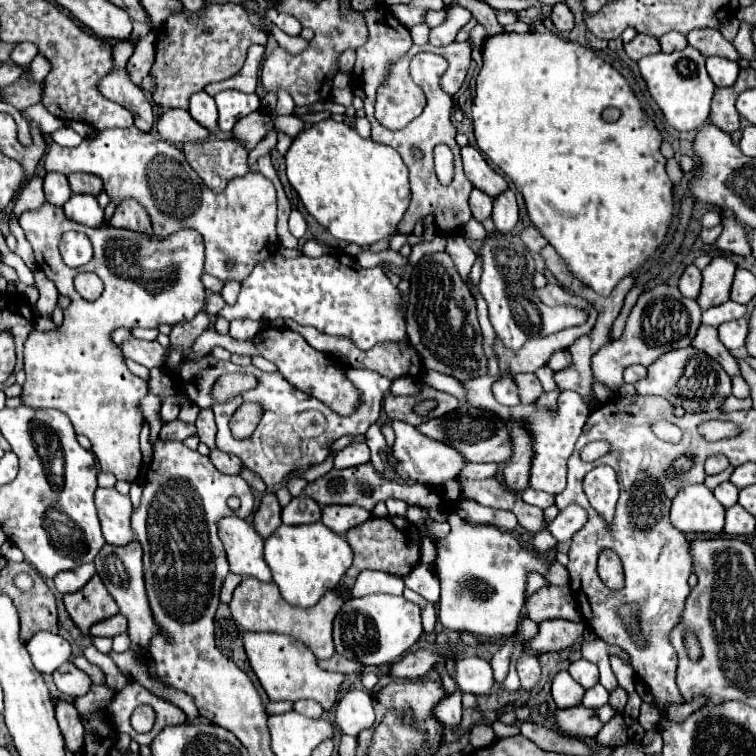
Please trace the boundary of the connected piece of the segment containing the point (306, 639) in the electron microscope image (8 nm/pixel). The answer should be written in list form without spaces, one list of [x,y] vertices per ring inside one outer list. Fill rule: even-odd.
[[[245,577],[241,581],[241,585],[233,591],[233,599],[229,603],[233,619],[247,631],[275,631],[275,633],[283,633],[289,637],[299,639],[301,643],[305,643],[319,661],[329,659],[335,649],[333,649],[333,637],[331,637],[331,629],[333,629],[333,619],[339,613],[343,605],[343,599],[337,591],[327,591],[321,601],[309,609],[299,609],[299,607],[291,607],[289,603],[285,603],[281,599],[279,587],[271,581],[271,583],[263,583],[255,577]]]

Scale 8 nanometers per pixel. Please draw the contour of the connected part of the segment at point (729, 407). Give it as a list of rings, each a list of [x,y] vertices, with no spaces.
[[[729,395],[725,401],[723,401],[723,405],[721,405],[721,409],[723,411],[745,411],[745,409],[751,409],[751,399],[737,399],[737,397],[733,397],[733,395]]]

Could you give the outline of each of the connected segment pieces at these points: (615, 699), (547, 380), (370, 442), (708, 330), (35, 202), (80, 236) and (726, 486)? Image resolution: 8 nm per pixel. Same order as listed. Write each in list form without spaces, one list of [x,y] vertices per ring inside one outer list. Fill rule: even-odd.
[[[617,687],[617,689],[611,693],[609,703],[611,703],[613,707],[617,707],[619,711],[623,711],[625,705],[627,705],[627,699],[629,699],[629,693],[627,693],[623,687]]]
[[[545,365],[543,369],[537,369],[535,371],[535,375],[539,377],[539,381],[541,381],[541,385],[543,385],[543,389],[545,391],[551,391],[551,389],[555,389],[555,381],[553,381],[553,371]]]
[[[372,424],[370,428],[365,433],[366,443],[371,450],[371,461],[373,461],[373,465],[375,465],[375,469],[379,471],[379,473],[383,473],[383,469],[385,469],[385,465],[383,465],[383,459],[381,459],[381,455],[379,455],[379,449],[389,449],[386,440],[381,433],[379,426],[375,426],[377,424]]]
[[[699,327],[697,335],[691,341],[691,347],[707,353],[709,357],[713,357],[729,375],[739,375],[739,367],[735,357],[723,347],[723,343],[717,337],[717,329],[715,327]]]
[[[33,177],[29,181],[29,185],[23,189],[17,205],[15,205],[15,215],[19,217],[25,209],[39,209],[39,205],[45,203],[45,195],[43,195],[43,179],[41,177]]]
[[[79,231],[63,233],[61,257],[69,267],[81,267],[89,263],[93,257],[93,247],[91,247],[91,241],[87,241],[87,235]]]
[[[731,481],[721,483],[719,487],[715,487],[715,497],[721,501],[723,507],[731,507],[737,503],[737,495],[739,495],[739,487],[735,487]]]

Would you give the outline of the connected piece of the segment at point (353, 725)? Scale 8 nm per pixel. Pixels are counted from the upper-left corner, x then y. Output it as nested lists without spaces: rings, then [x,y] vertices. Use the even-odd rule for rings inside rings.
[[[357,689],[347,691],[337,701],[335,719],[337,727],[351,737],[357,737],[363,729],[371,729],[373,727],[371,695],[367,691],[357,691]]]

